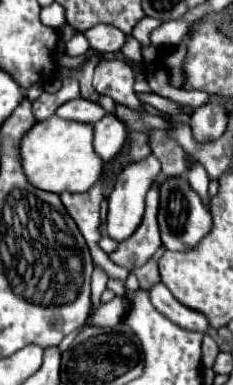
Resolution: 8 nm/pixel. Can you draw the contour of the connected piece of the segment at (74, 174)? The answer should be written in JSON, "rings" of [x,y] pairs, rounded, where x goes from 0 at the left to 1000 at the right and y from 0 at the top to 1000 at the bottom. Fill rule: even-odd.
{"rings":[[[210,304],[150,319],[90,361],[90,434],[142,486],[219,501],[373,496],[433,455],[442,418],[399,392],[399,325]]]}

